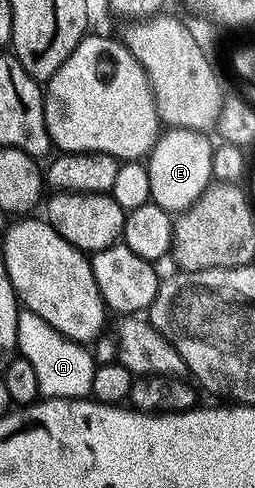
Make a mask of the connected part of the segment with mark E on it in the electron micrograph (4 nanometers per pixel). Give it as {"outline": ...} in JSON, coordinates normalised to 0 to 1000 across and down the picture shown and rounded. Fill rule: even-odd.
{"outline":[[[659,262],[631,273],[608,295],[596,299],[592,316],[576,318],[573,338],[588,361],[592,412],[612,414],[639,430],[702,434],[745,426],[776,402],[812,389],[831,363],[831,303],[835,293],[816,291],[820,277],[776,266],[733,266],[729,262]]]}

